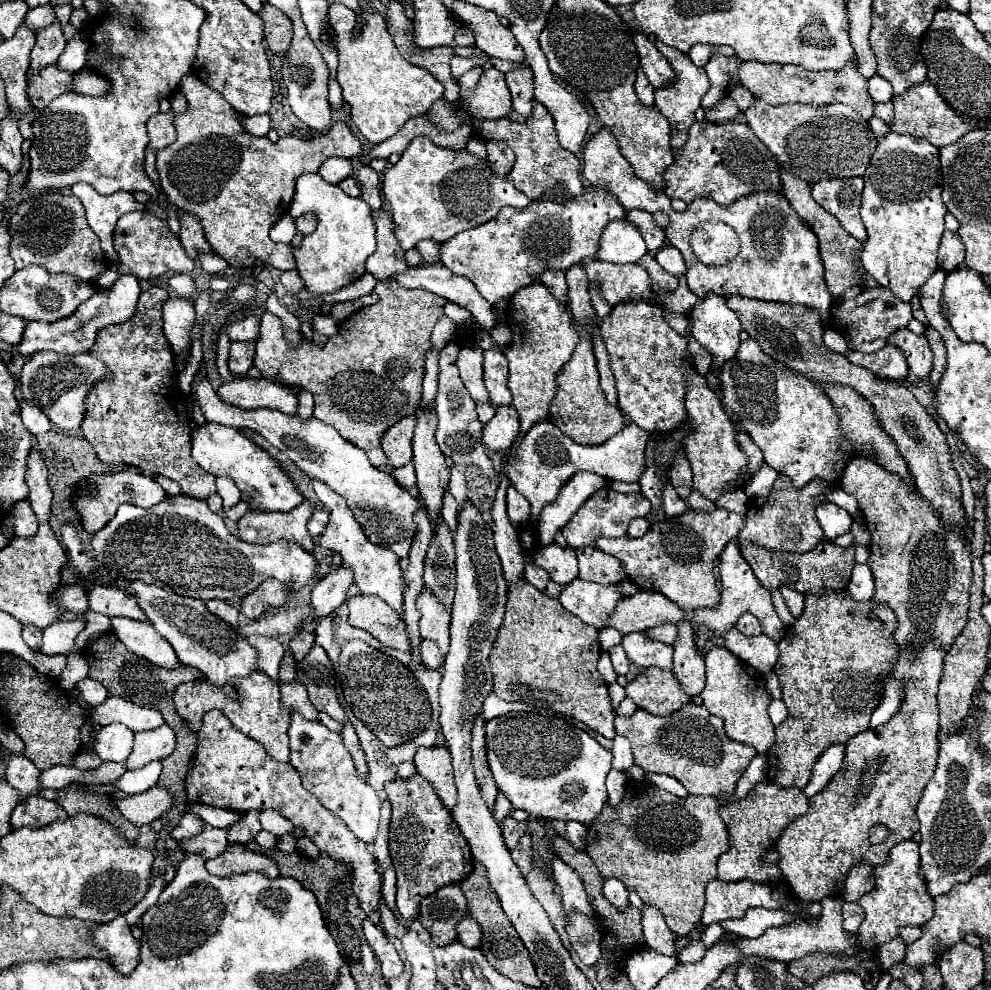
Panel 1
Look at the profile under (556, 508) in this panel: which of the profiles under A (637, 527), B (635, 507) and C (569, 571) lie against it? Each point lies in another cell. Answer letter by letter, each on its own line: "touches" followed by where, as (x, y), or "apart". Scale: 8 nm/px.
A: apart
B: touches (582, 505)
C: touches (546, 545)

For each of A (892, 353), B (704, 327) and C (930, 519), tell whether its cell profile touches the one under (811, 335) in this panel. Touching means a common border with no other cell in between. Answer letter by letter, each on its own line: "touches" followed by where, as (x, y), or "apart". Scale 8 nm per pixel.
A: touches (871, 370)
B: touches (734, 312)
C: touches (937, 511)

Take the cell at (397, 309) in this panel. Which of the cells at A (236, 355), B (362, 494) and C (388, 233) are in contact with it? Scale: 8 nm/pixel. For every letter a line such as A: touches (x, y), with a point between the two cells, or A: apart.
A: touches (254, 354)
B: touches (348, 441)
C: touches (385, 281)

